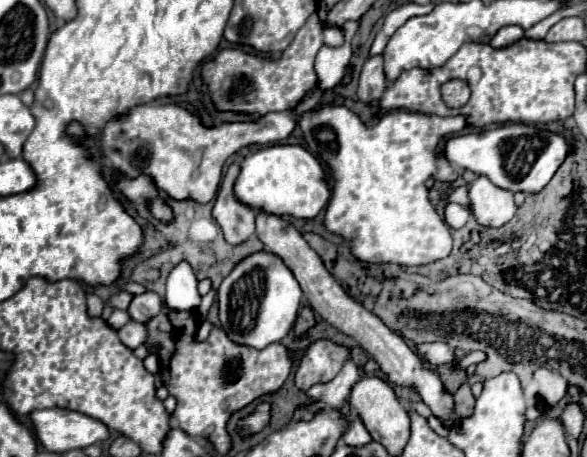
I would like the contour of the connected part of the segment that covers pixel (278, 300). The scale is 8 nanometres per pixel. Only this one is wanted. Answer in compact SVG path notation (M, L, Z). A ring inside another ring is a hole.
M258 251L236 263L218 287L220 325L234 343L264 349L266 345L284 339L294 327L300 299L302 289L284 261L270 251Z

